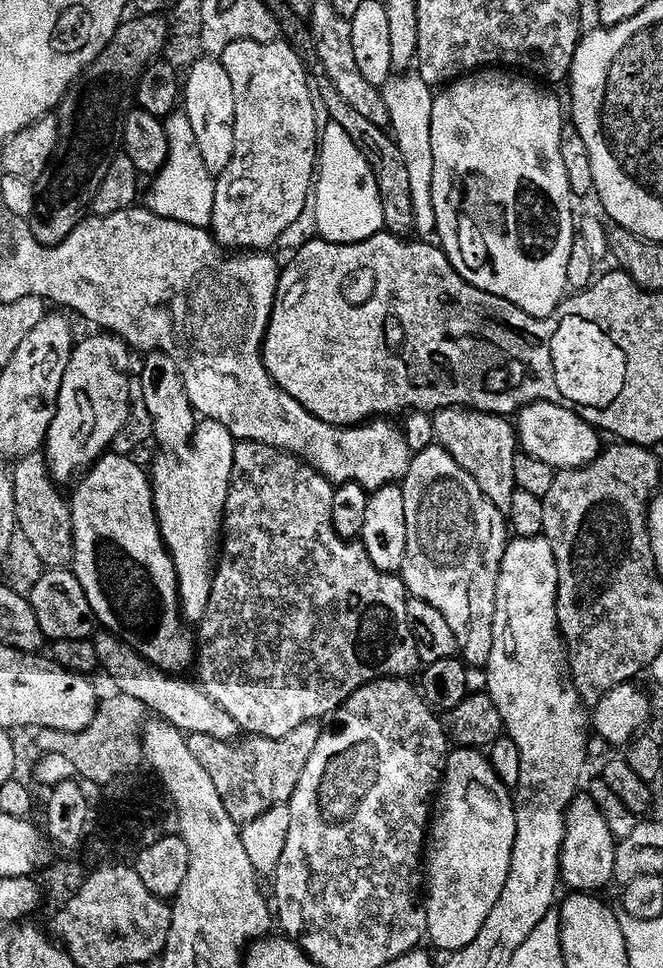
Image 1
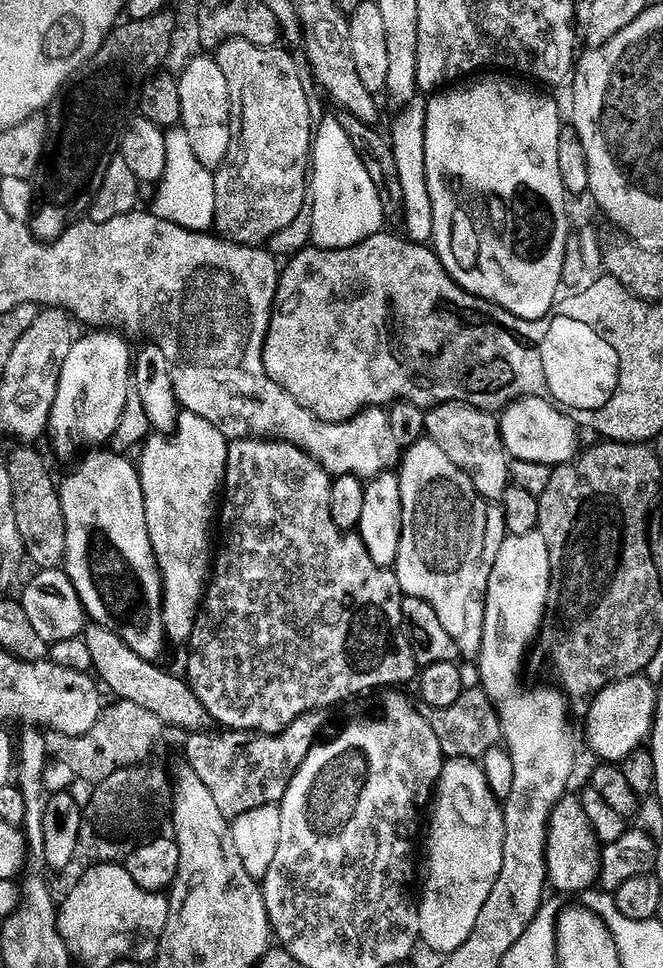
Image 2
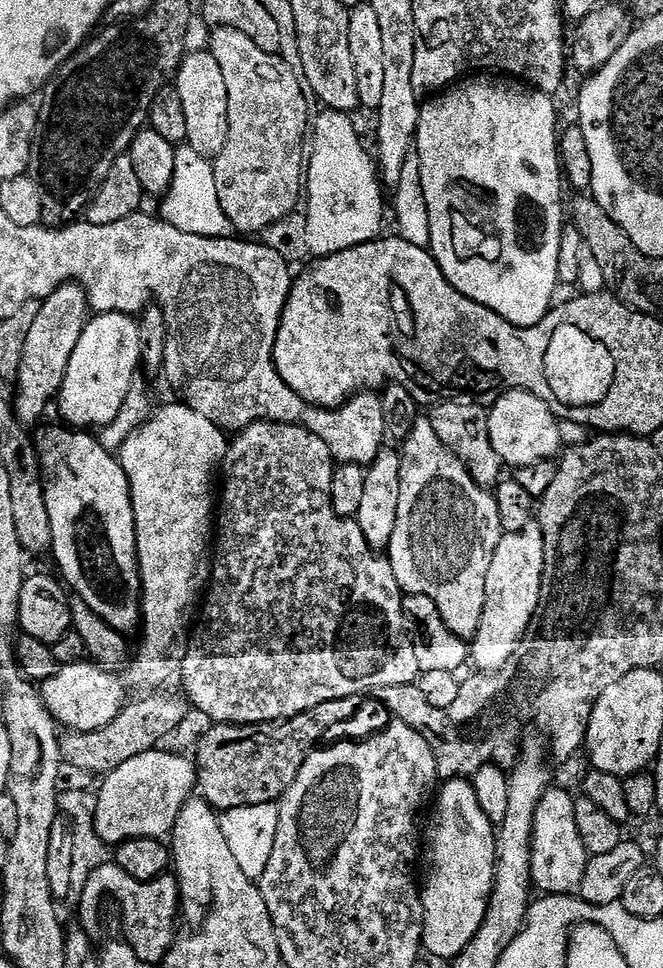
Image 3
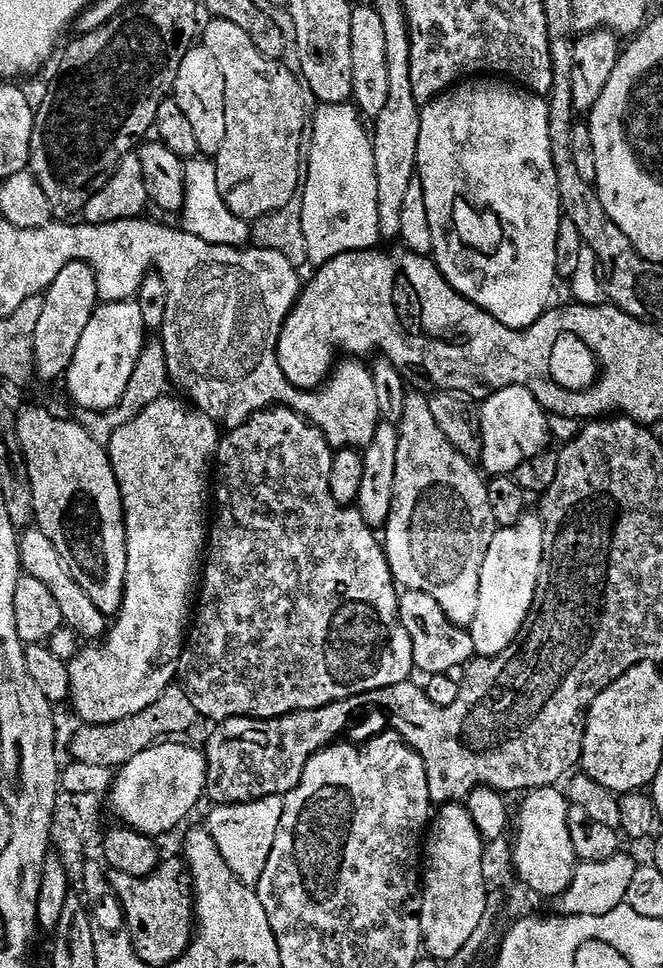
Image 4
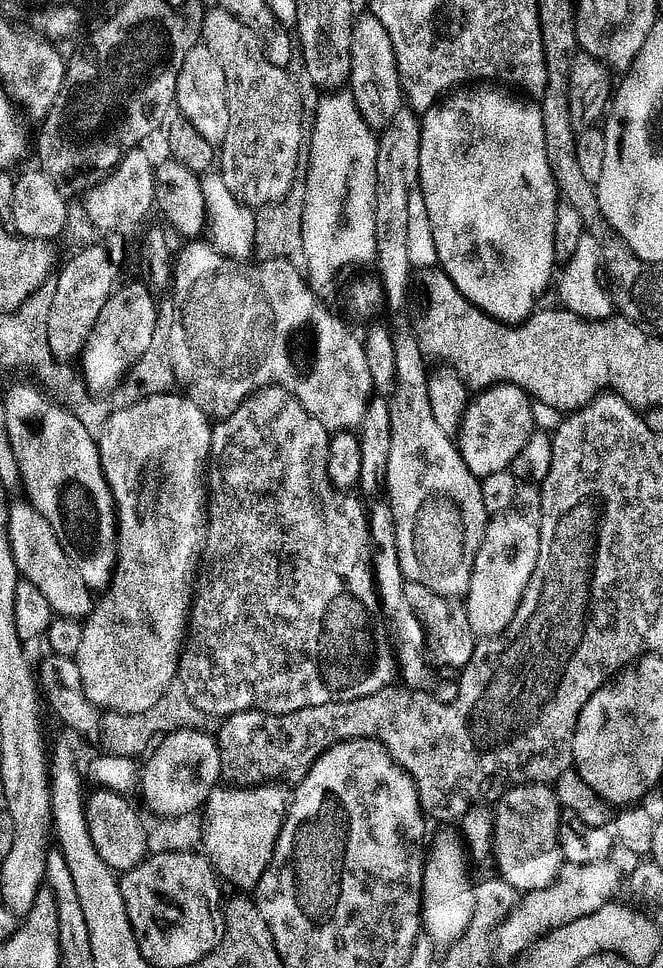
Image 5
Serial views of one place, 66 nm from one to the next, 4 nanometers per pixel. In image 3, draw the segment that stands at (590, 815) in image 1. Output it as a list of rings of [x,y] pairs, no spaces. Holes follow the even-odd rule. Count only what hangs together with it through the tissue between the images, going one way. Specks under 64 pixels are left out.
[[[549,787],[536,812],[536,830],[532,833],[532,882],[541,893],[566,896],[575,893],[584,881],[590,857],[578,832],[576,800],[566,789],[556,787]]]

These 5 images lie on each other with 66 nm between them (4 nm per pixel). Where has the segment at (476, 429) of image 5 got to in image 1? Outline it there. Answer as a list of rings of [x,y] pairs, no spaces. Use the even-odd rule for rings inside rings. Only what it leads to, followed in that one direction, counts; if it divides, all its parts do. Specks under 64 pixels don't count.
[[[529,404],[520,409],[518,419],[514,429],[523,455],[538,458],[553,470],[582,468],[596,459],[602,451],[597,429],[587,424],[578,414],[557,404]]]

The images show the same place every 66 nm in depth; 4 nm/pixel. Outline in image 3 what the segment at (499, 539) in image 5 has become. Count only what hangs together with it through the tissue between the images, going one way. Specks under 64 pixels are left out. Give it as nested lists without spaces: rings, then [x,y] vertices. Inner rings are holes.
[[[531,522],[520,533],[503,533],[498,542],[498,550],[494,550],[494,558],[490,562],[490,574],[486,574],[486,606],[482,610],[482,622],[478,634],[470,641],[470,660],[485,672],[497,672],[506,662],[510,662],[510,654],[518,647],[528,633],[532,620],[541,611],[540,591],[544,574],[544,542],[543,530],[536,522]]]

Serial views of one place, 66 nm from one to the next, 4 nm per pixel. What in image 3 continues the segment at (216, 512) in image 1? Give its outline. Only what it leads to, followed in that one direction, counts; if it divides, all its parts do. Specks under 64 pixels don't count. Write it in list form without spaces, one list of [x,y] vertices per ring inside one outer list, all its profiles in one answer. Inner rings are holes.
[[[183,402],[168,404],[165,408],[158,407],[151,413],[148,420],[140,428],[134,430],[120,448],[118,459],[126,478],[132,487],[132,505],[134,506],[134,518],[136,519],[136,557],[140,563],[140,582],[142,585],[142,631],[140,636],[140,653],[131,661],[132,669],[128,672],[128,680],[136,688],[148,688],[144,690],[160,690],[163,684],[168,684],[173,679],[179,677],[182,670],[182,662],[186,658],[188,641],[190,639],[190,629],[194,624],[194,613],[201,603],[202,597],[206,592],[206,585],[210,580],[212,562],[214,559],[214,496],[212,500],[212,468],[221,467],[224,455],[228,452],[230,443],[229,437],[224,429],[218,427],[210,418],[202,418],[198,410],[188,407]]]

